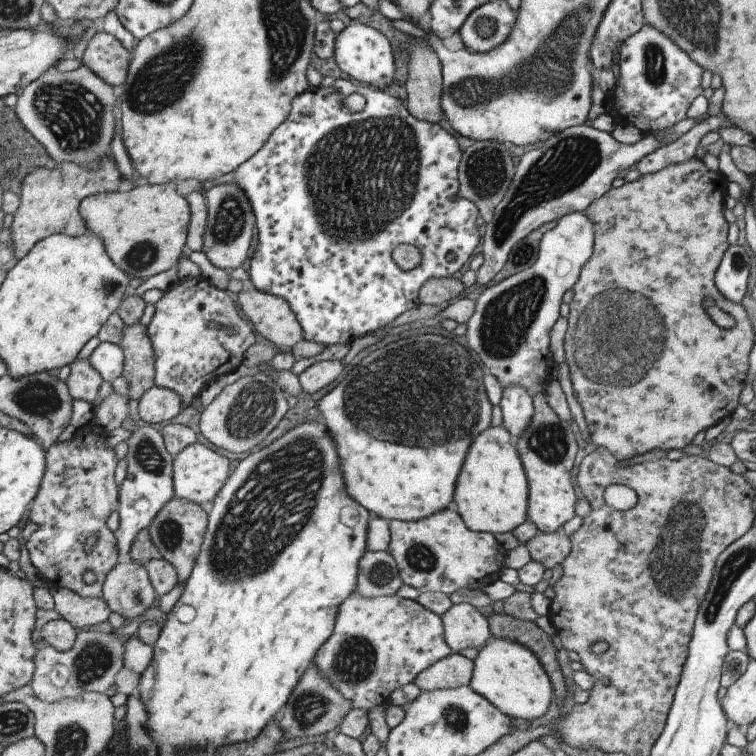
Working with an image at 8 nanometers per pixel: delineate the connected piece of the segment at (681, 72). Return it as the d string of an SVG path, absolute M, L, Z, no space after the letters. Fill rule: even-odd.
M647 24L623 40L618 56L619 76L606 107L615 125L635 126L643 134L665 130L685 119L689 104L703 92L700 83L704 69L677 48L669 36Z

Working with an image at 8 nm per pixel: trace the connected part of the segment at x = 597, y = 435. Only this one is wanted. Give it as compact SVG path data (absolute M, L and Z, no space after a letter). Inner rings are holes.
M695 155L693 158L689 158L689 160L685 160L685 162L679 162L679 164L671 164L671 166L665 166L665 168L662 168L661 170L657 170L657 172L653 172L651 174L645 174L640 175L637 180L623 183L619 187L611 187L603 196L600 196L597 198L597 200L592 200L589 203L589 206L583 210L583 216L593 224L593 246L592 246L592 253L591 256L588 258L588 261L583 264L581 267L579 278L577 278L577 282L573 284L572 290L573 290L573 299L568 304L569 307L569 313L566 318L567 321L567 329L564 335L564 342L563 342L563 350L565 353L565 362L568 366L568 375L569 380L572 386L572 392L577 399L577 402L579 403L579 406L581 407L583 418L587 424L588 432L589 432L589 438L591 439L591 443L594 443L597 447L603 446L603 448L608 448L609 452L613 454L617 458L617 460L621 461L626 458L632 458L637 455L641 455L644 453L644 451L649 450L663 450L664 452L666 450L669 450L669 448L683 448L683 446L688 445L689 442L691 442L691 439L697 432L700 432L701 430L705 430L705 428L709 428L710 426L713 426L714 424L717 424L720 420L723 420L725 417L729 417L732 413L732 411L736 408L738 402L737 398L739 398L739 392L741 392L741 389L743 386L745 386L745 378L747 378L747 356L749 354L749 351L751 350L754 342L753 342L753 331L751 330L751 324L749 323L749 320L747 319L747 314L745 313L745 310L743 309L743 306L741 303L735 304L735 302L729 302L729 300L725 300L719 292L717 292L717 289L714 285L714 274L715 270L717 270L717 266L719 266L719 262L721 262L721 256L725 254L725 250L729 248L729 243L727 242L727 228L728 223L723 218L722 211L724 209L723 206L723 199L725 198L726 194L732 191L732 187L728 184L727 180L725 180L725 177L718 171L710 171L708 168L703 164L701 159L697 158ZM643 296L647 298L647 300L651 300L653 302L653 306L655 306L655 310L659 312L659 316L663 318L663 344L661 344L661 354L659 354L659 318L655 318L655 310L651 310L651 302L643 302ZM706 298L709 298L713 301L713 304L719 308L719 310L722 310L725 312L725 314L729 314L731 318L733 318L735 325L732 328L724 329L719 326L717 326L713 320L707 315L703 308L703 302Z

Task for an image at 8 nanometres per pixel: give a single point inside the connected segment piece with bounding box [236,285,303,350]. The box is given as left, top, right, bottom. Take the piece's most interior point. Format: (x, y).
(270, 316)

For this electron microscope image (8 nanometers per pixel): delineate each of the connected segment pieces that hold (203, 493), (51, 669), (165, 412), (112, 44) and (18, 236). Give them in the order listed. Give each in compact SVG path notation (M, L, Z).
M194 442L185 446L179 454L172 457L171 482L173 482L173 497L201 504L211 502L217 496L221 486L229 476L229 462L227 458L213 452L209 448Z
M135 622L123 632L99 632L96 627L76 631L76 637L67 652L57 652L43 642L43 647L33 654L33 674L27 686L43 702L59 702L65 698L77 698L83 692L103 693L113 686L115 674L123 666L125 642L134 636Z
M153 385L139 398L137 410L139 418L146 424L161 424L177 416L183 408L181 398L175 392Z
M97 32L89 38L81 58L95 76L109 86L123 84L131 54L121 43L105 32Z
M111 155L99 158L99 168L89 170L75 164L56 165L53 170L35 168L21 181L19 186L19 204L12 214L9 226L13 256L21 260L31 247L42 238L52 234L65 236L81 236L86 232L85 222L79 216L79 204L86 196L100 192L115 192L121 184L121 174L111 159Z

